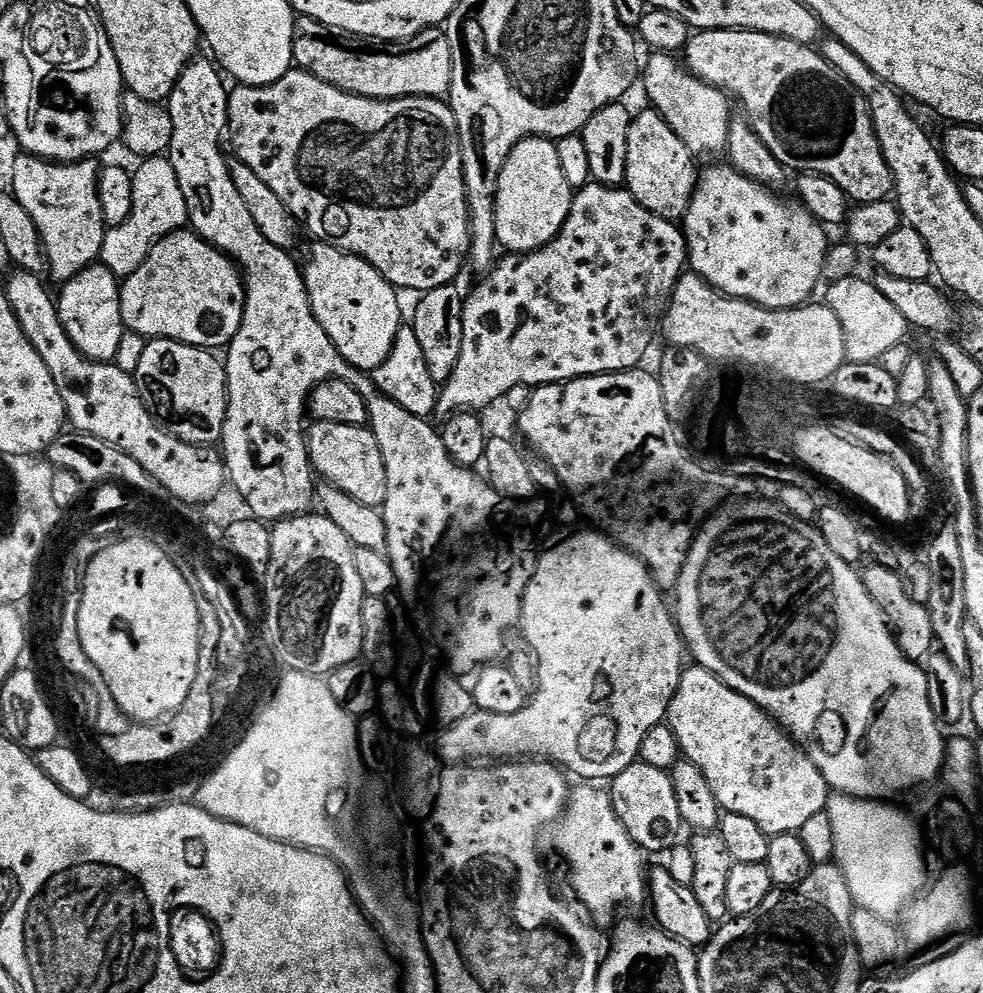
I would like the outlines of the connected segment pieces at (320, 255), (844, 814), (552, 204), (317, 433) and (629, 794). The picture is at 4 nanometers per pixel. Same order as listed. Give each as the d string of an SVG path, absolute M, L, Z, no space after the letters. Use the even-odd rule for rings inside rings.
M316 242L313 245L308 265L305 263L302 271L314 314L342 358L361 372L371 374L386 362L402 326L397 289L362 258L351 256L332 244Z
M832 794L828 797L826 811L830 826L834 829L834 863L842 870L846 886L850 886L853 905L862 910L870 910L870 914L895 921L926 887L926 852L922 847L921 829L916 829L915 822L902 809L895 808L892 804L895 803Z
M527 136L504 159L496 183L496 243L512 254L535 252L560 232L570 212L574 190L562 174L558 150L551 139Z
M319 422L311 425L312 429L306 432L306 447L308 459L315 471L324 475L323 479L340 492L344 492L350 498L354 498L363 504L373 506L379 505L379 500L384 496L384 472L386 473L386 462L378 450L378 442L374 438L371 427L346 426L345 424L321 424Z
M643 762L632 764L610 782L610 795L614 814L622 822L626 834L630 834L637 846L645 853L667 853L681 839L682 821L678 814L678 798L674 798L672 777Z

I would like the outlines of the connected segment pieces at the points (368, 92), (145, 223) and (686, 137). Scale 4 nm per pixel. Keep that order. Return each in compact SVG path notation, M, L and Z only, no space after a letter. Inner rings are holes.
M297 15L294 26L292 58L301 72L312 72L322 82L355 96L375 100L397 100L407 96L447 97L452 88L452 44L439 27L425 28L424 31L403 42L369 42L365 37L340 32L309 16Z
M153 156L145 159L144 164L137 172L131 173L132 178L132 209L130 218L122 222L116 228L108 228L104 233L102 250L99 263L105 264L118 278L127 278L142 266L142 262L148 257L148 251L152 249L158 240L168 236L171 232L179 231L188 224L188 211L186 210L186 198L182 198L182 186L178 186L178 174L174 174L174 166L164 156Z
M653 51L651 55L642 64L642 84L644 80L644 92L652 103L649 105L660 113L670 130L682 138L693 157L723 153L728 147L728 126L734 115L734 109L728 105L729 93L688 71L675 55L658 51Z

